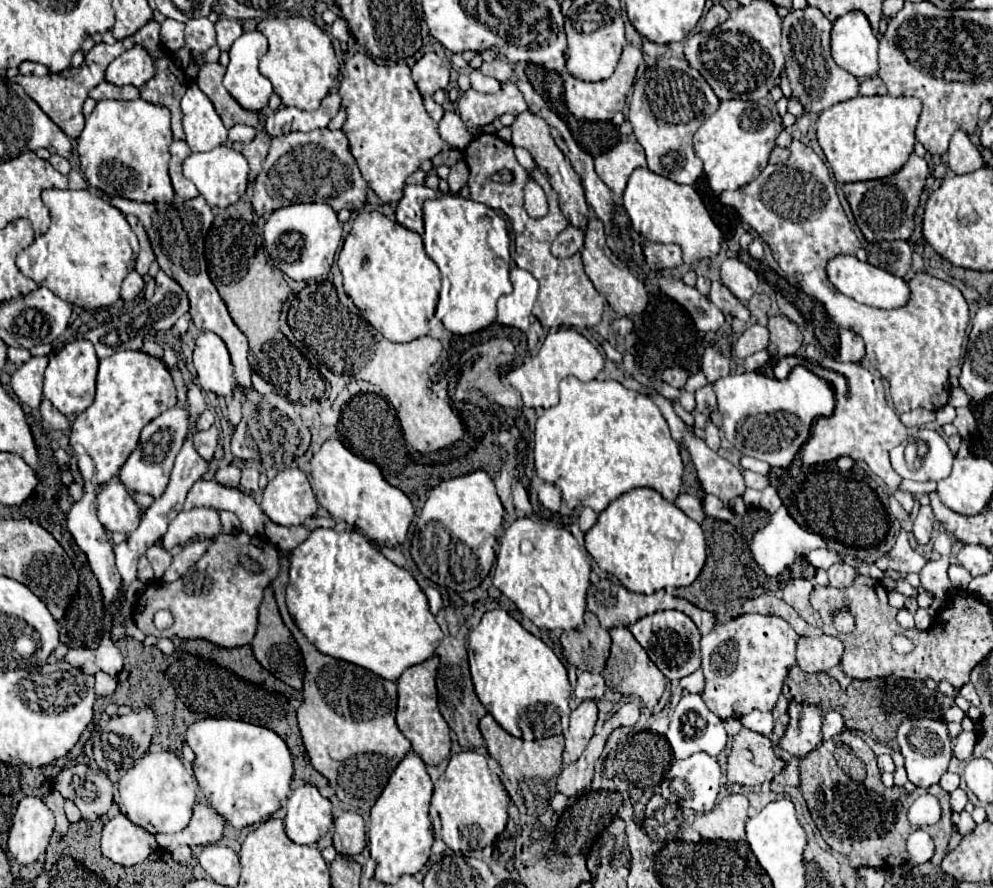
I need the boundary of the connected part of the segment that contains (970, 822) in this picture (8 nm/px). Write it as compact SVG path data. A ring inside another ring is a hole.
M963 811L960 813L960 820L958 823L958 833L960 835L967 834L973 831L975 826L976 823L968 812Z

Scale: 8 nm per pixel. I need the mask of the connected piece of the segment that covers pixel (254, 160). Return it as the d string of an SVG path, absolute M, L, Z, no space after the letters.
M263 130L257 132L257 136L249 144L233 144L233 148L239 150L247 158L253 176L257 176L261 172L261 162L265 160L269 146L271 146L271 138Z

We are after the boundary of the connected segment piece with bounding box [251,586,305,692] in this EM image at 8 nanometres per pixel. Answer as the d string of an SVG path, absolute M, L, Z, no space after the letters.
M271 586L265 590L265 598L261 602L261 608L259 608L259 628L257 628L257 634L255 634L255 640L253 640L251 648L253 648L255 658L259 660L259 664L265 670L269 670L273 676L277 676L279 680L283 680L285 684L289 684L291 688L301 692L301 688L303 688L303 674L305 674L303 656L301 656L301 650L299 650L295 638L291 636L291 632L287 630L287 626L281 620L281 614L277 610Z

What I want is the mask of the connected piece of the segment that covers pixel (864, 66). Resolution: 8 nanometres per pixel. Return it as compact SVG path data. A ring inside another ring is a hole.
M849 12L835 20L831 30L831 54L839 68L857 78L877 74L877 46L871 24L863 12Z

